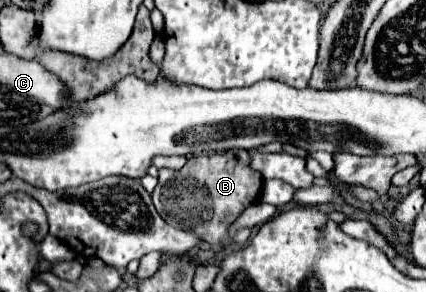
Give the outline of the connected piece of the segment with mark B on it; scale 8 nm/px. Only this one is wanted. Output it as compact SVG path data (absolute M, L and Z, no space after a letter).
M227 150L211 156L195 156L187 160L181 170L159 170L159 184L151 198L161 218L177 228L197 228L203 232L203 240L209 244L219 244L229 224L233 224L239 214L261 198L263 176L249 168L247 150Z

